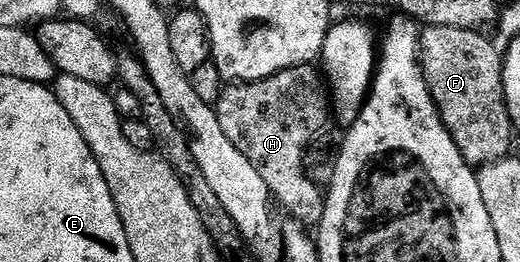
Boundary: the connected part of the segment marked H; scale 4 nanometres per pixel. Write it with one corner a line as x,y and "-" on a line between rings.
313,64
293,65
291,69
280,69
269,75
259,76
262,77
259,81
246,81
243,85
227,84
216,106
224,135
228,135
228,139
232,139
233,145
236,146
236,151
244,151
252,167
260,171
264,183
268,183
271,198
281,208
283,205
294,216
291,218
303,227
316,227
322,222
326,206
323,190
308,180
304,167
306,148
323,129
327,128
332,117
332,98
328,92
327,82
323,74
314,68

